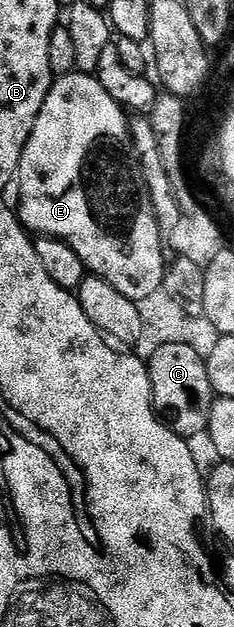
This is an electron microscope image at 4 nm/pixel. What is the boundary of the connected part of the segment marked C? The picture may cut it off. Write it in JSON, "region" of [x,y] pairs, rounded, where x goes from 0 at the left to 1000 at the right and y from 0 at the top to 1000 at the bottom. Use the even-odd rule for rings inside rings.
{"region":[[[714,547],[667,558],[632,574],[650,630],[662,654],[718,673],[748,691],[799,700],[868,695],[906,662],[906,643],[923,632],[906,611],[889,604],[880,573],[816,553],[774,547]]]}

